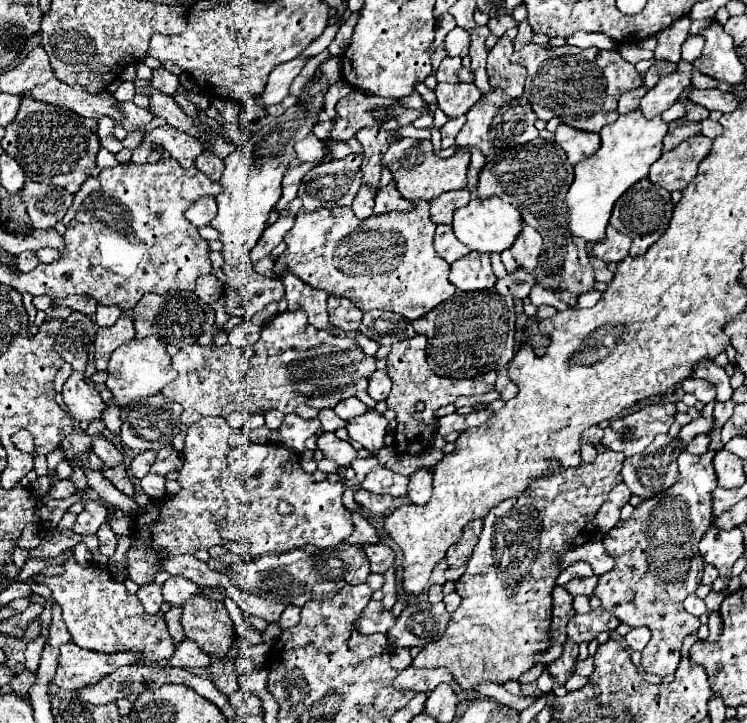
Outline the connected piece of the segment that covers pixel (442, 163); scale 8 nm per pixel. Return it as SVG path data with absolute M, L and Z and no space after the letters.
M398 139L390 145L388 155L384 155L382 165L390 167L396 187L400 191L400 195L404 199L410 201L432 201L436 199L440 193L446 191L456 191L456 189L464 189L466 187L466 171L470 165L470 153L468 151L458 151L448 159L440 159L434 153L432 141L424 139L424 141L416 141L416 139Z

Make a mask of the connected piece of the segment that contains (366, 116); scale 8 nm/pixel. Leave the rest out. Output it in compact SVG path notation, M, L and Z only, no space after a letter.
M352 91L344 99L340 99L338 105L336 105L336 119L332 121L334 127L328 135L328 139L330 141L348 141L364 127L382 127L382 129L388 129L388 131L396 131L398 127L416 121L420 115L422 115L422 111L404 109L404 107L398 105L396 99L388 99L388 97L382 99L382 97L376 97L376 95L364 95L360 91Z

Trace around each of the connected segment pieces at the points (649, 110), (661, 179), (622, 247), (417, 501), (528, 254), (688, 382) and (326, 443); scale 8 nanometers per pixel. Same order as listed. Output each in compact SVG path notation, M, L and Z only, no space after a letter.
M672 73L666 75L658 81L656 87L652 87L640 101L640 109L642 113L652 119L660 113L664 113L668 107L672 107L680 95L692 85L692 73Z
M704 135L682 141L676 149L664 153L660 161L652 165L648 179L666 191L682 191L698 173L698 165L704 157L708 157L710 147L712 139Z
M608 225L606 237L594 245L594 255L598 259L602 259L604 263L608 263L608 261L618 263L618 261L622 261L622 257L628 255L628 249L630 249L630 237L618 233L614 227Z
M418 469L414 475L410 475L408 485L408 499L414 505L426 505L432 495L432 473L428 469Z
M524 225L524 233L520 233L520 239L514 241L510 251L518 267L524 267L526 271L532 273L538 265L540 249L542 249L542 235L536 233L536 229L532 229L530 225Z
M688 377L688 379L682 381L682 389L686 393L692 393L704 405L716 401L716 389L714 389L714 385L708 383L708 381L704 381L704 379L690 379Z
M322 433L318 437L318 449L326 459L336 461L340 467L350 465L356 459L356 449L348 441L340 441L334 433Z

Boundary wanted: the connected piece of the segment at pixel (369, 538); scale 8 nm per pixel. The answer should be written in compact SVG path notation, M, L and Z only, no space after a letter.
M352 513L352 517L354 517L354 533L348 539L348 543L352 543L352 545L376 545L376 543L380 543L378 531L362 515Z

